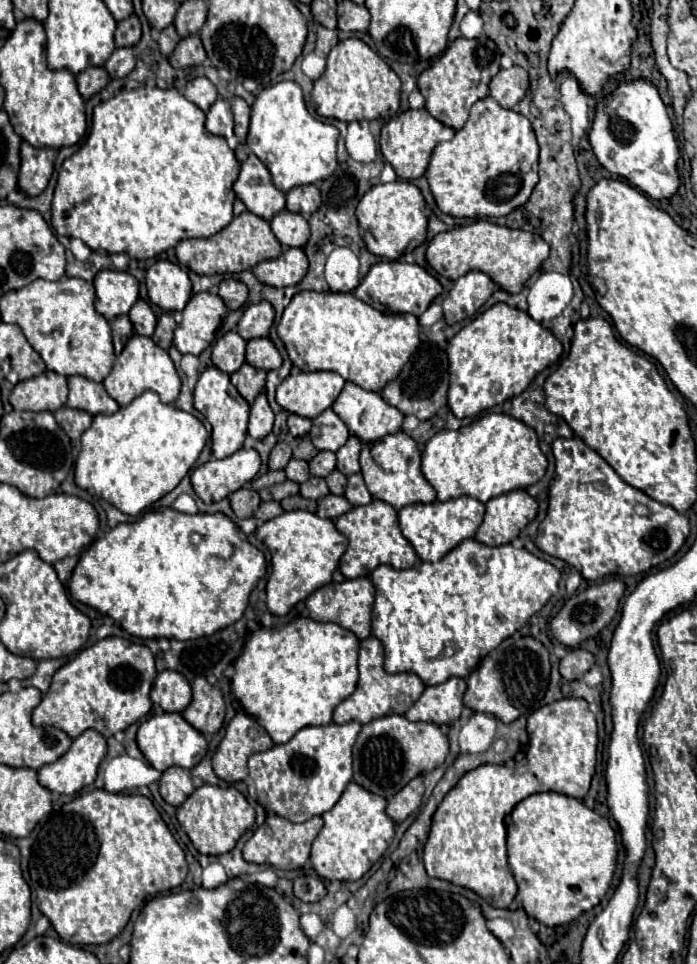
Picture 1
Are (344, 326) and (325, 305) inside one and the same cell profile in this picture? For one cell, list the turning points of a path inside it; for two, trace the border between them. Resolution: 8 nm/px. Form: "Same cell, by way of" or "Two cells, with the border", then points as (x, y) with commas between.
Same cell, by way of (334, 319)

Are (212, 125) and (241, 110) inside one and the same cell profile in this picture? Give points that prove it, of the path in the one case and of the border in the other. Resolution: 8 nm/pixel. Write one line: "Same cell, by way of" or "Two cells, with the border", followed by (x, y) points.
Two cells, with the border (229, 98), (231, 109), (234, 115), (234, 132), (235, 135), (238, 137), (240, 143)

